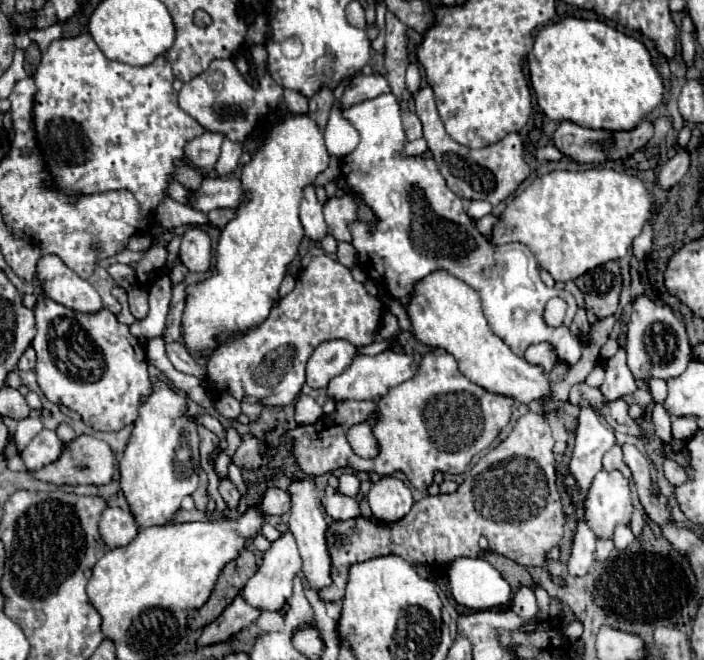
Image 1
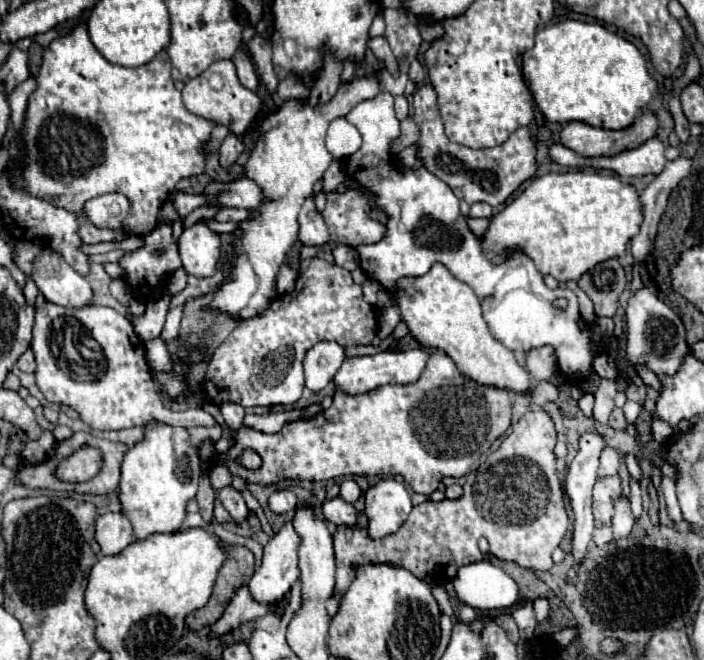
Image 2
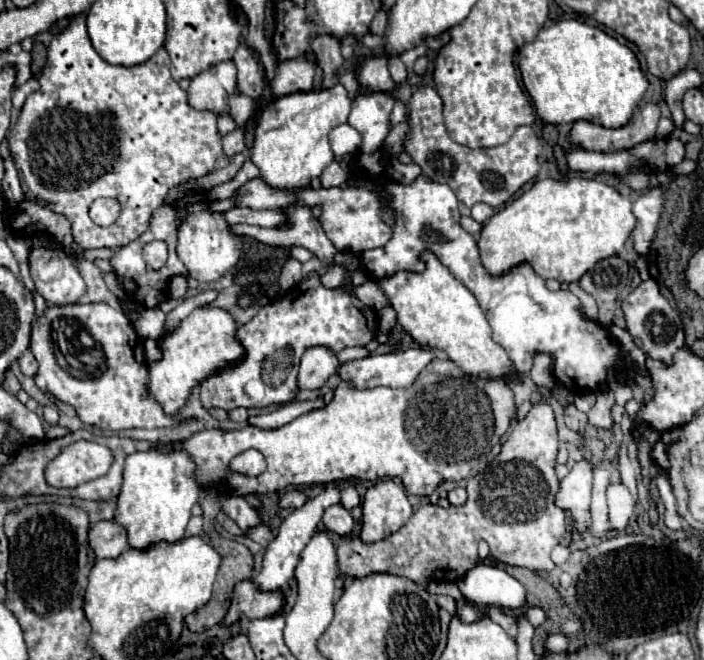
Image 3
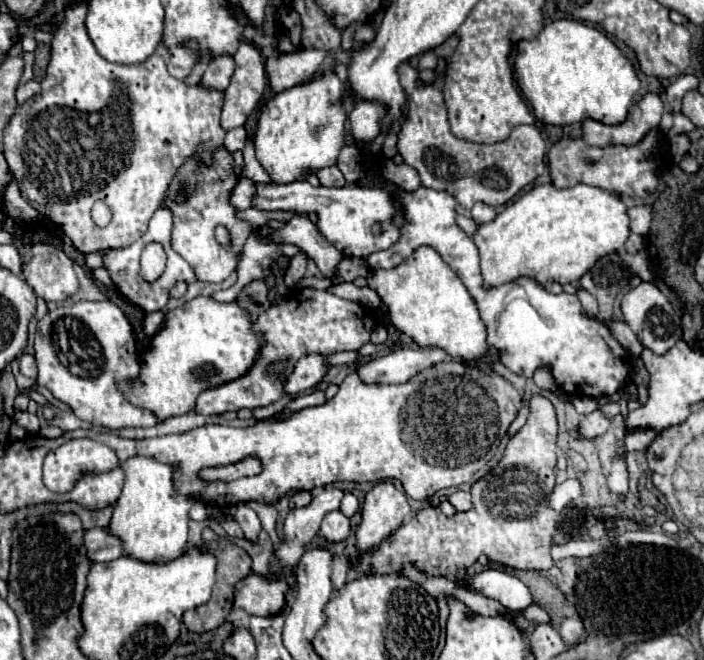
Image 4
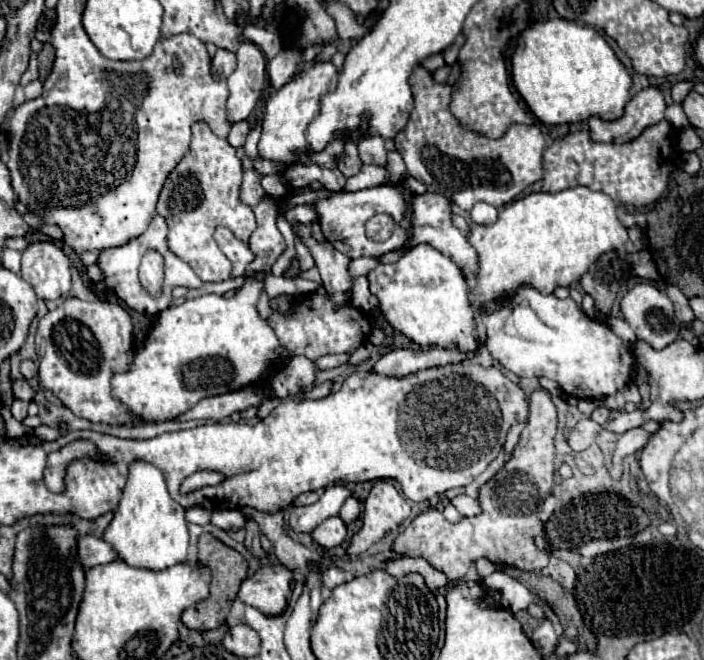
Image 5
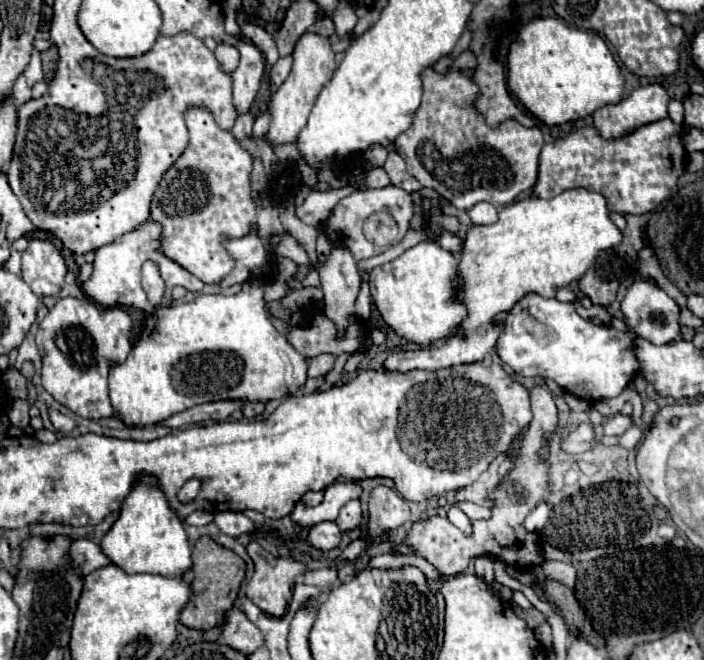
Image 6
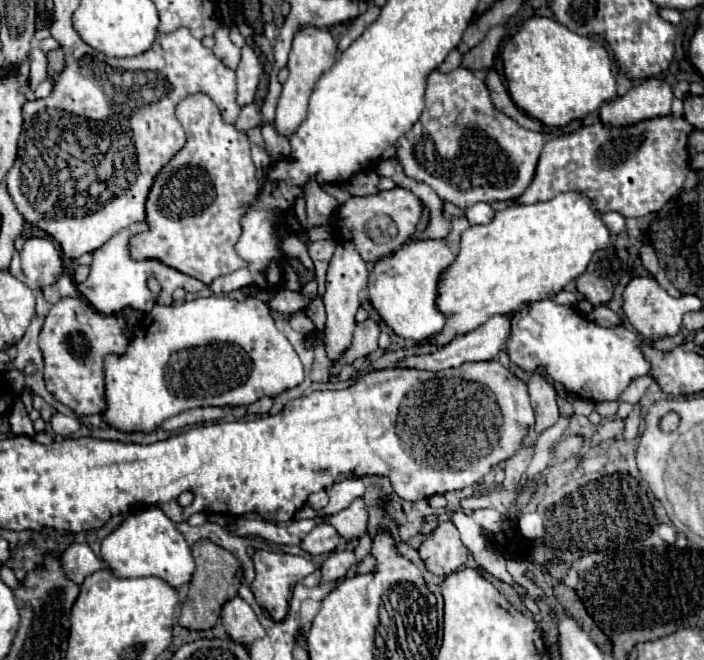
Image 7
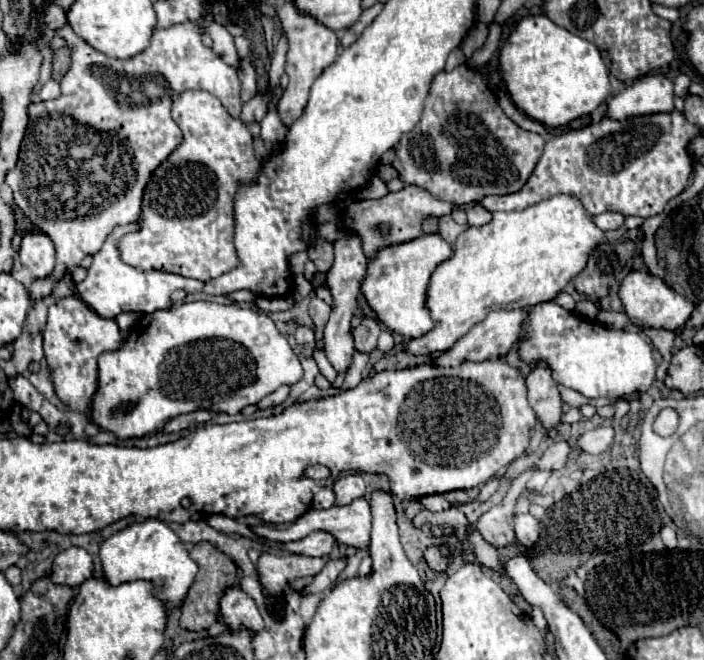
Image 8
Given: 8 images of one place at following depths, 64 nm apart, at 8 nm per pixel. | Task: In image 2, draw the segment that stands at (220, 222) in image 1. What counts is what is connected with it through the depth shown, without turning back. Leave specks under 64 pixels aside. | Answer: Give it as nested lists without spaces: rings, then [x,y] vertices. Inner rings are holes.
[[[220,208],[214,216],[214,220],[218,222],[242,222],[250,216],[250,210],[238,210],[238,208]]]

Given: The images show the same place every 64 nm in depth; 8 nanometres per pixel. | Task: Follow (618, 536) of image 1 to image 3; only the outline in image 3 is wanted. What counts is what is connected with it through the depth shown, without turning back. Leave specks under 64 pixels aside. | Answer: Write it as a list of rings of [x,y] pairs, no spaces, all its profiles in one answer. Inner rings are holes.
[[[614,482],[608,486],[606,496],[608,496],[608,508],[610,508],[610,524],[616,532],[624,532],[634,508],[632,496],[624,484],[614,484]]]

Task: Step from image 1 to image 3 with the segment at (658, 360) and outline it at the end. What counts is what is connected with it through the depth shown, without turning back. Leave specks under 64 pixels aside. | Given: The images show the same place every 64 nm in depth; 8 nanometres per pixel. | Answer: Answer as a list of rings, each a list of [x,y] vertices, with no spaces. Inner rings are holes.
[[[654,280],[642,282],[624,302],[622,310],[626,316],[626,330],[630,332],[634,344],[652,360],[670,364],[674,354],[684,346],[684,330],[680,322],[678,310],[674,310],[668,300],[660,294],[658,284]]]

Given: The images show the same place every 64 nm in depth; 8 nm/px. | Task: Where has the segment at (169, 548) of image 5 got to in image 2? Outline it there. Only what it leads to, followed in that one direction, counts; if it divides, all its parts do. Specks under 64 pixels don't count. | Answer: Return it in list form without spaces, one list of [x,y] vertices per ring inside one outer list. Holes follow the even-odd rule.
[[[148,422],[144,426],[142,440],[136,442],[122,460],[120,502],[134,526],[138,540],[154,532],[180,530],[186,516],[186,502],[196,496],[200,478],[200,456],[190,444],[190,432],[182,426],[168,426],[162,422]]]

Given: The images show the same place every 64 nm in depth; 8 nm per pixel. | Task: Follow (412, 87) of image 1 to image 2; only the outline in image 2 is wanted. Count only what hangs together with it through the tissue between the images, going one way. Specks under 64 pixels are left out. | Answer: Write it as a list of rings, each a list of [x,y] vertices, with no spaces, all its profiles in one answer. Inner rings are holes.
[[[415,59],[410,65],[408,74],[412,82],[416,82],[416,84],[422,84],[425,80],[426,74],[424,64],[419,59]]]

